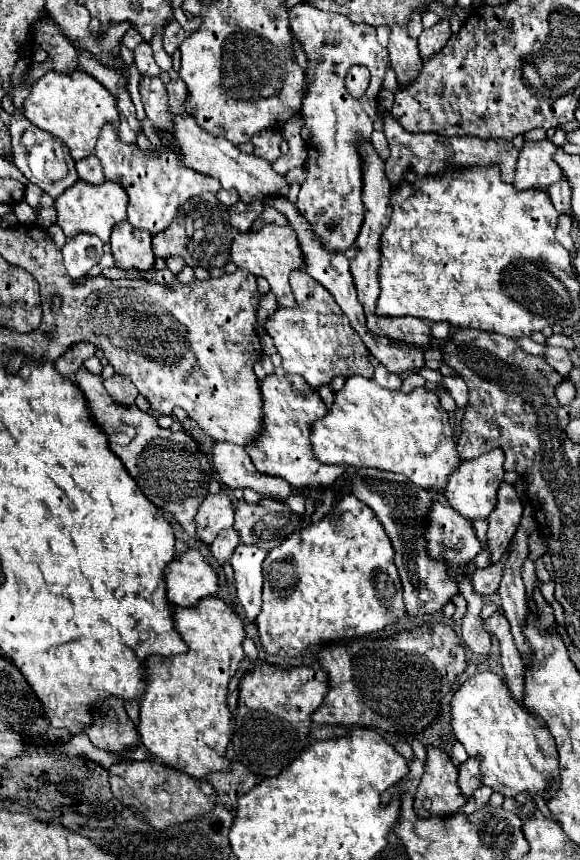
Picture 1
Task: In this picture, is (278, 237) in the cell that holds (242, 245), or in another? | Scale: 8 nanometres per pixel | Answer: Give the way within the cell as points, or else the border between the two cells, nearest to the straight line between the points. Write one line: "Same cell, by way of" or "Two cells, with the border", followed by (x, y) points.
Same cell, by way of (260, 242)

